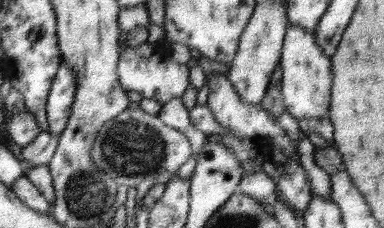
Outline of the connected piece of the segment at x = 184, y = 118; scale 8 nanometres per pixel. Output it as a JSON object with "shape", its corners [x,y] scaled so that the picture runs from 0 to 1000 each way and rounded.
{"shape":[[[458,430],[424,461],[409,513],[438,557],[448,557],[492,610],[500,645],[500,680],[516,689],[536,588],[510,570],[505,544],[495,539],[495,491],[479,469],[474,434]]]}

